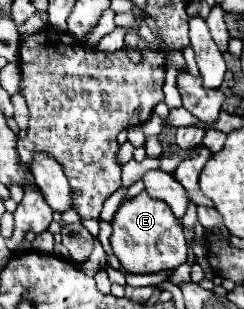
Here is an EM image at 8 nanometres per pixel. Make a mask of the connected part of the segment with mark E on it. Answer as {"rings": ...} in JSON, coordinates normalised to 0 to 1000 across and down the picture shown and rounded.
{"rings":[[[574,621],[484,673],[459,712],[451,790],[500,867],[533,887],[615,887],[730,867],[770,835],[770,790],[738,712],[697,686],[697,667],[672,647],[615,641],[598,621]]]}

